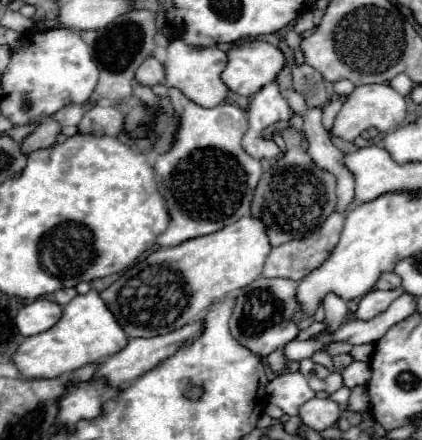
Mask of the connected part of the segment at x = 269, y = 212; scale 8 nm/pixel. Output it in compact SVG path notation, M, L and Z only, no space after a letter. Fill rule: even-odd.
M282 127L276 133L286 143L284 157L262 175L252 201L252 217L260 217L268 223L266 233L272 247L296 237L310 237L336 209L336 177L312 163L310 155L302 149L302 137L294 127Z

